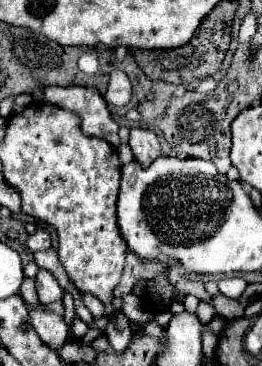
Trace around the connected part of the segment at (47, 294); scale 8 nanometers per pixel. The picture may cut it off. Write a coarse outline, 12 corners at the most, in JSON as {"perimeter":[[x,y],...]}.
{"perimeter":[[48,272],[36,274],[38,298],[44,306],[62,300],[62,286]]}

